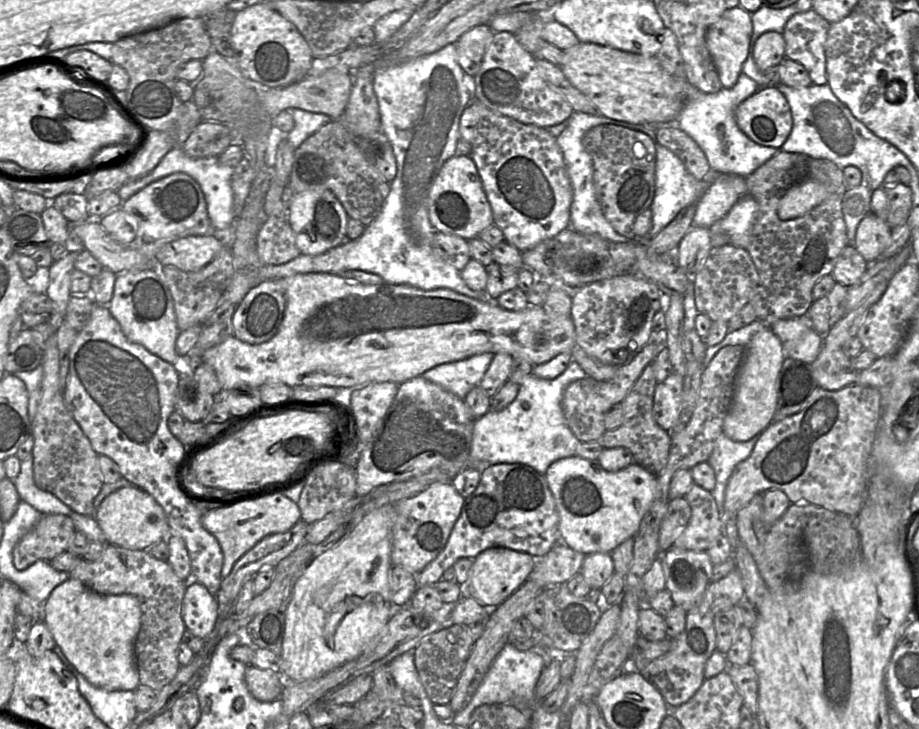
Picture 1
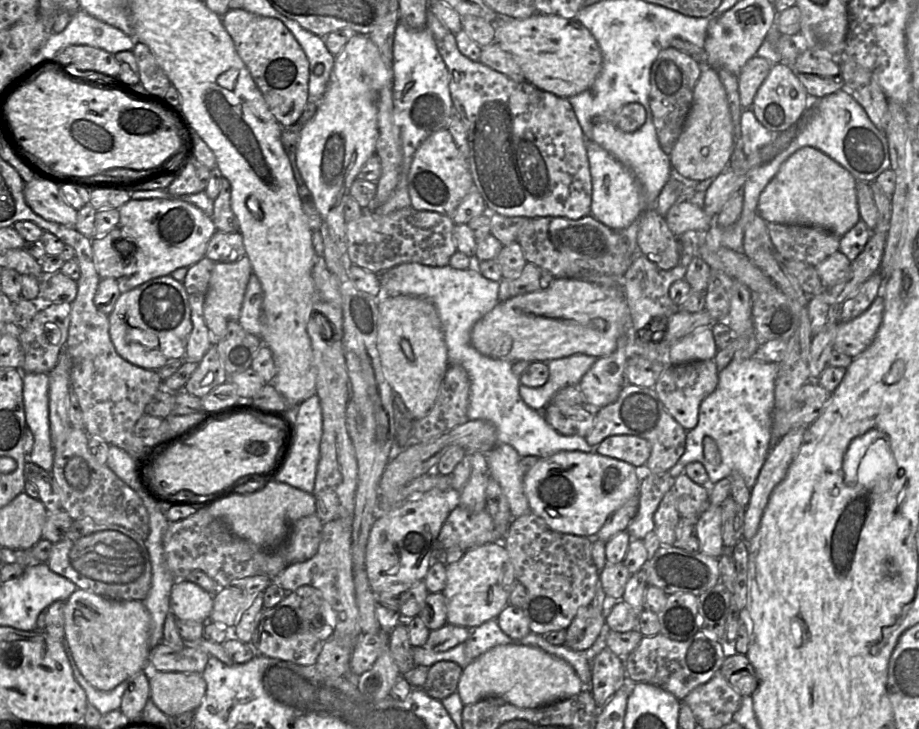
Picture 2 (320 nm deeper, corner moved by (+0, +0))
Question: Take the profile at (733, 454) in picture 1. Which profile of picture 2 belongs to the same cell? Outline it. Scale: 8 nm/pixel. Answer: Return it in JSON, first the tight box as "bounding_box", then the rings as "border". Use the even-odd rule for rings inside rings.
{"bounding_box":[668,358,778,492],"border":[[[732,358],[730,363],[718,372],[716,389],[703,399],[699,406],[697,425],[686,431],[685,450],[668,473],[676,478],[684,472],[690,462],[700,462],[709,477],[709,486],[719,480],[739,473],[750,492],[766,460],[774,441],[771,435],[774,411],[774,387],[778,363],[761,361],[760,358]],[[712,438],[719,450],[721,462],[711,464],[703,454],[703,439]]]}

